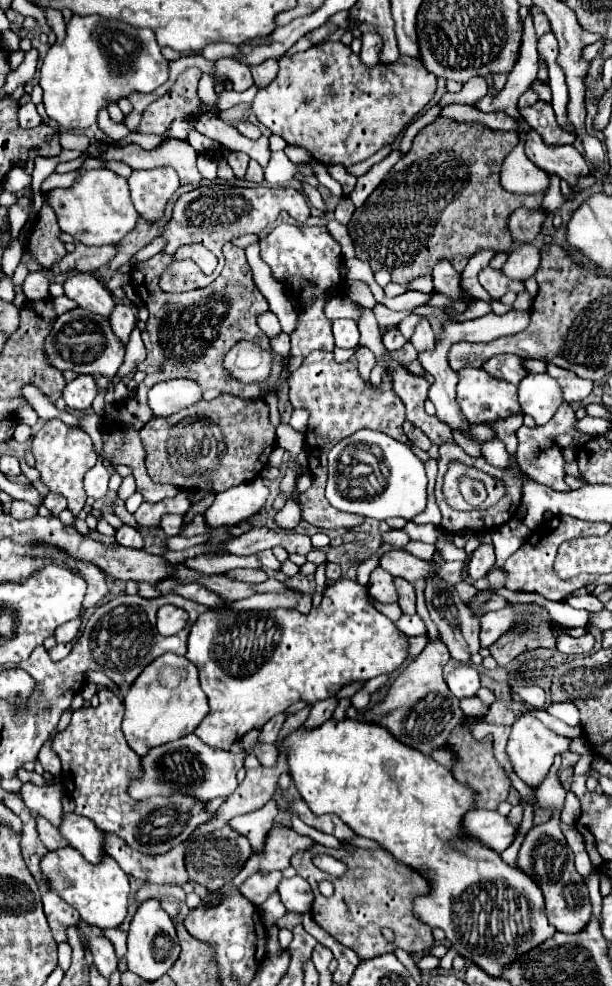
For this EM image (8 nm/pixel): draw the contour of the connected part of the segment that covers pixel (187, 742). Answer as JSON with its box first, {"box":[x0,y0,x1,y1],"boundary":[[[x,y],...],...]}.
{"box":[129,735,249,801],"boundary":[[[187,735],[185,739],[171,741],[167,745],[155,747],[141,759],[145,775],[141,779],[135,779],[129,787],[129,795],[133,799],[147,799],[151,795],[163,795],[163,791],[175,793],[181,791],[185,795],[191,795],[201,801],[211,801],[213,797],[227,797],[237,789],[237,771],[243,767],[243,759],[249,751],[241,749],[239,753],[229,753],[223,749],[213,749],[205,745],[195,735]]]}

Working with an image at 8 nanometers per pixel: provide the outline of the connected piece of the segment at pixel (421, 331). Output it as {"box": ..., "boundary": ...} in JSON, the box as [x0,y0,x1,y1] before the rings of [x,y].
{"box":[411,317,435,351],"boundary":[[[423,317],[417,327],[415,327],[415,333],[411,337],[411,343],[417,351],[427,351],[427,349],[433,349],[435,345],[435,333],[427,321],[427,317]]]}

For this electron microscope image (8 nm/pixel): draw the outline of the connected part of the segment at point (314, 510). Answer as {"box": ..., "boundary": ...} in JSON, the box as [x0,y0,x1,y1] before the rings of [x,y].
{"box":[289,351,407,529],"boundary":[[[313,351],[303,365],[291,373],[289,377],[289,399],[293,407],[309,409],[309,427],[305,431],[305,453],[309,457],[309,471],[313,477],[311,487],[305,493],[297,495],[297,501],[303,511],[303,521],[315,525],[319,529],[353,529],[355,525],[363,523],[363,517],[341,513],[329,505],[325,499],[325,479],[327,479],[327,453],[345,437],[353,435],[359,429],[375,429],[387,433],[389,437],[407,443],[403,433],[405,421],[405,405],[393,391],[393,381],[389,375],[383,375],[381,385],[373,387],[369,381],[363,381],[357,365],[337,363],[333,353],[327,351]]]}

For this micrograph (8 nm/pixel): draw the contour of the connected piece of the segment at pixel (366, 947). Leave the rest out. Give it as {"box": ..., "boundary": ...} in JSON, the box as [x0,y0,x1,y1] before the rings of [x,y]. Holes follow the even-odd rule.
{"box":[291,843,433,959],"boundary":[[[315,843],[307,851],[299,851],[291,857],[291,865],[297,869],[297,875],[309,881],[315,901],[311,907],[311,915],[319,927],[323,927],[327,933],[331,933],[339,943],[353,949],[359,959],[369,959],[375,955],[391,953],[395,947],[405,949],[407,953],[423,953],[433,947],[431,929],[423,925],[421,921],[413,917],[413,899],[423,895],[429,885],[425,879],[421,879],[419,873],[411,871],[409,867],[403,867],[397,863],[387,851],[381,849],[327,849],[319,843]],[[327,853],[347,865],[347,871],[343,877],[331,877],[323,871],[319,871],[313,865],[313,855]],[[321,879],[329,879],[335,887],[335,893],[331,897],[323,897],[317,889],[317,883]],[[381,929],[391,929],[395,933],[395,945],[387,943],[381,935]]]}

